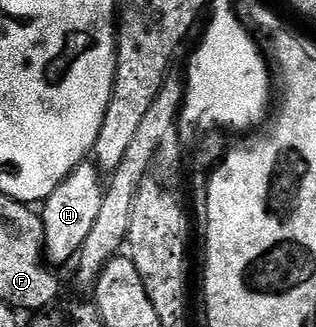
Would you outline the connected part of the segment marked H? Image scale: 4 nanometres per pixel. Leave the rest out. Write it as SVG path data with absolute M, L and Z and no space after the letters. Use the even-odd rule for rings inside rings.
M85 160L73 168L58 188L54 188L49 198L44 199L44 256L53 267L61 268L71 258L73 261L79 255L82 244L86 244L86 236L90 236L90 228L94 228L94 220L98 220L104 199L106 186L103 181L100 183L100 177L101 171L91 161Z

